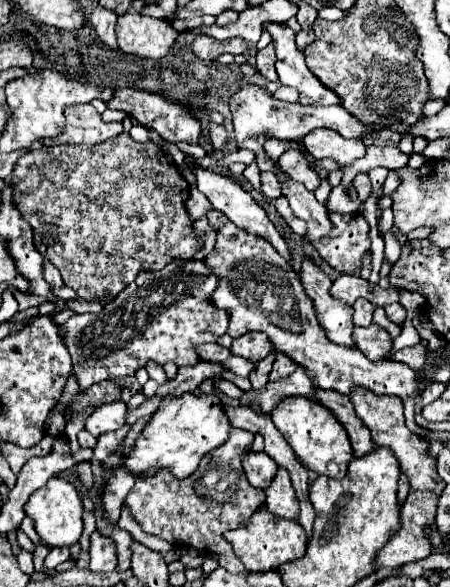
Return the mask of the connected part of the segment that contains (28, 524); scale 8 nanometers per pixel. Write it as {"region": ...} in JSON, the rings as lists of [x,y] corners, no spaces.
{"region":[[[26,516],[22,521],[20,528],[33,541],[36,546],[44,544],[40,536],[38,536],[37,532],[34,530],[34,522],[31,518],[28,518],[28,516]]]}

